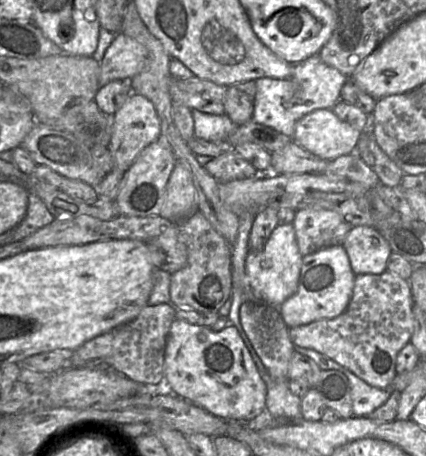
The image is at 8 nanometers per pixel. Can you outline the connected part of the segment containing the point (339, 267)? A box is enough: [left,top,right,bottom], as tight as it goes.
[277,245,355,328]

